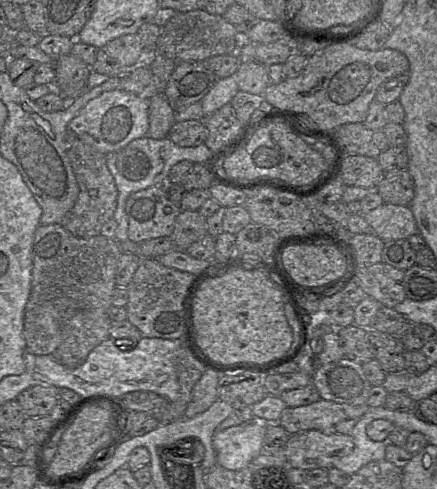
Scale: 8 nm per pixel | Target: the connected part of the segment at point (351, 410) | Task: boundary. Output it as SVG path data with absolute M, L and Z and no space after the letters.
M319 399L303 406L285 407L278 423L289 434L305 430L351 434L367 409L367 404L350 405Z

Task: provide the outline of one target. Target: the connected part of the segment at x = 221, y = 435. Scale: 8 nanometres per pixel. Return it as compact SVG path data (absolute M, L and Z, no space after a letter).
M253 420L214 434L216 463L229 470L243 469L252 462L265 444L266 424Z

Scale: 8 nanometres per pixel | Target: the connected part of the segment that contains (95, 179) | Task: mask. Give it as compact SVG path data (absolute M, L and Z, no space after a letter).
M67 129L66 153L75 174L79 194L73 208L64 217L62 225L68 232L78 238L90 238L100 235L105 222L113 219L118 191L106 162L106 155L84 143L73 131Z

